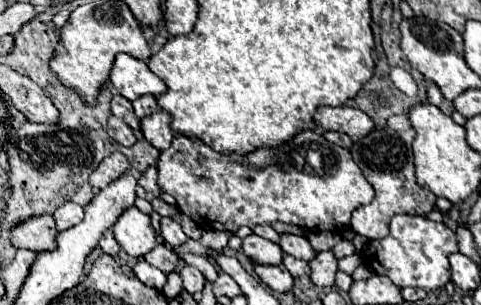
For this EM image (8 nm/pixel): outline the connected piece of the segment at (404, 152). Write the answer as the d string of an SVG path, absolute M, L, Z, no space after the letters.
M375 128L371 134L359 138L351 146L351 156L355 164L361 168L363 176L371 182L375 188L375 198L371 204L359 206L353 210L351 218L351 228L369 238L385 238L389 234L389 220L395 214L415 214L415 216L425 216L435 208L435 194L429 188L423 188L415 180L415 164L413 164L413 128L407 132L395 132L391 128Z

